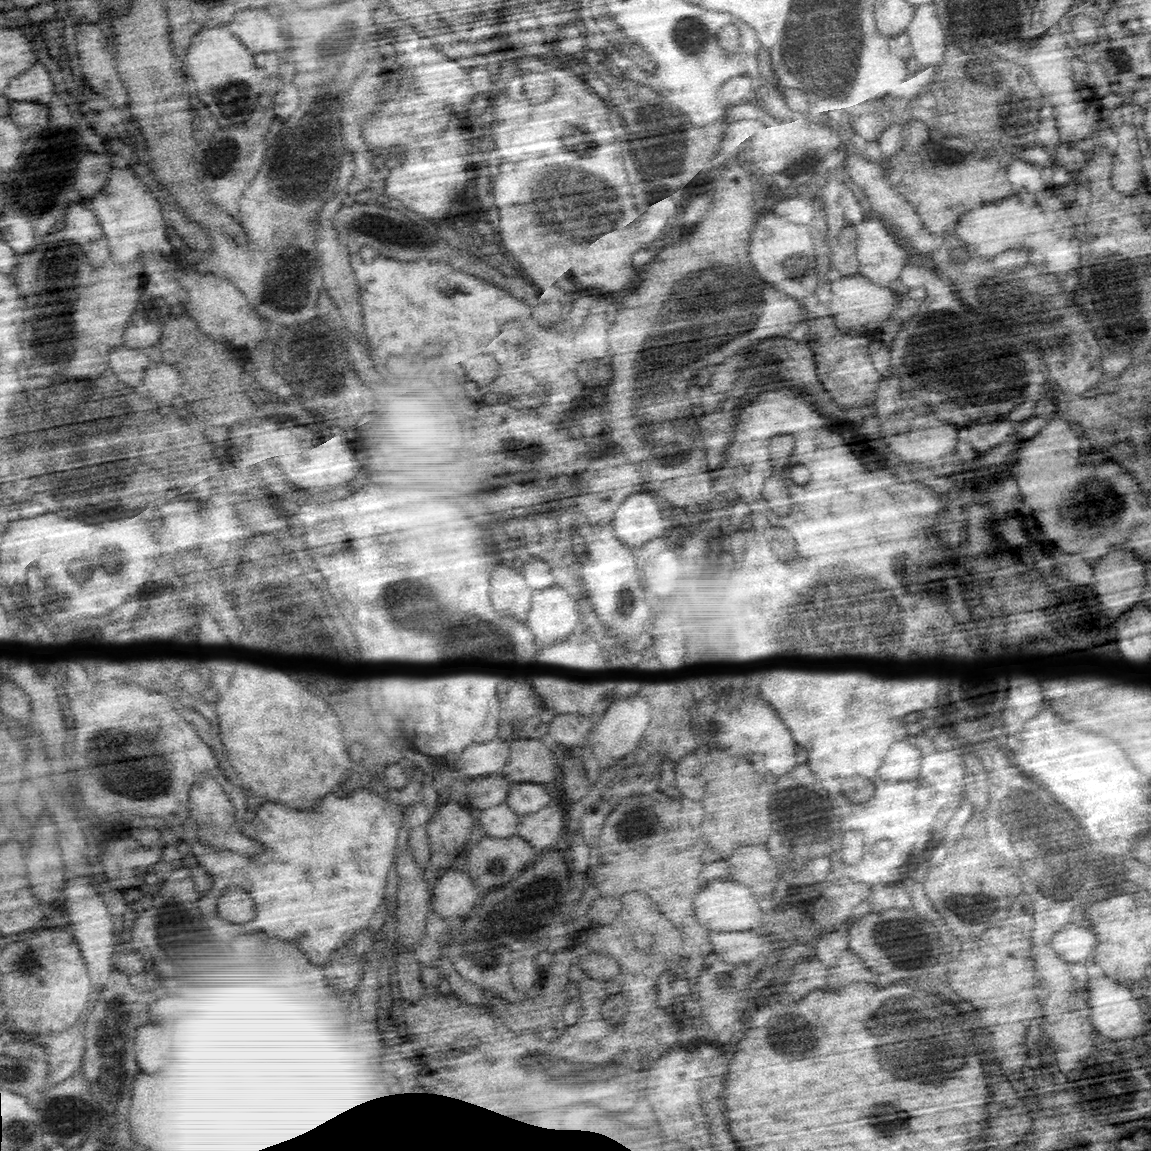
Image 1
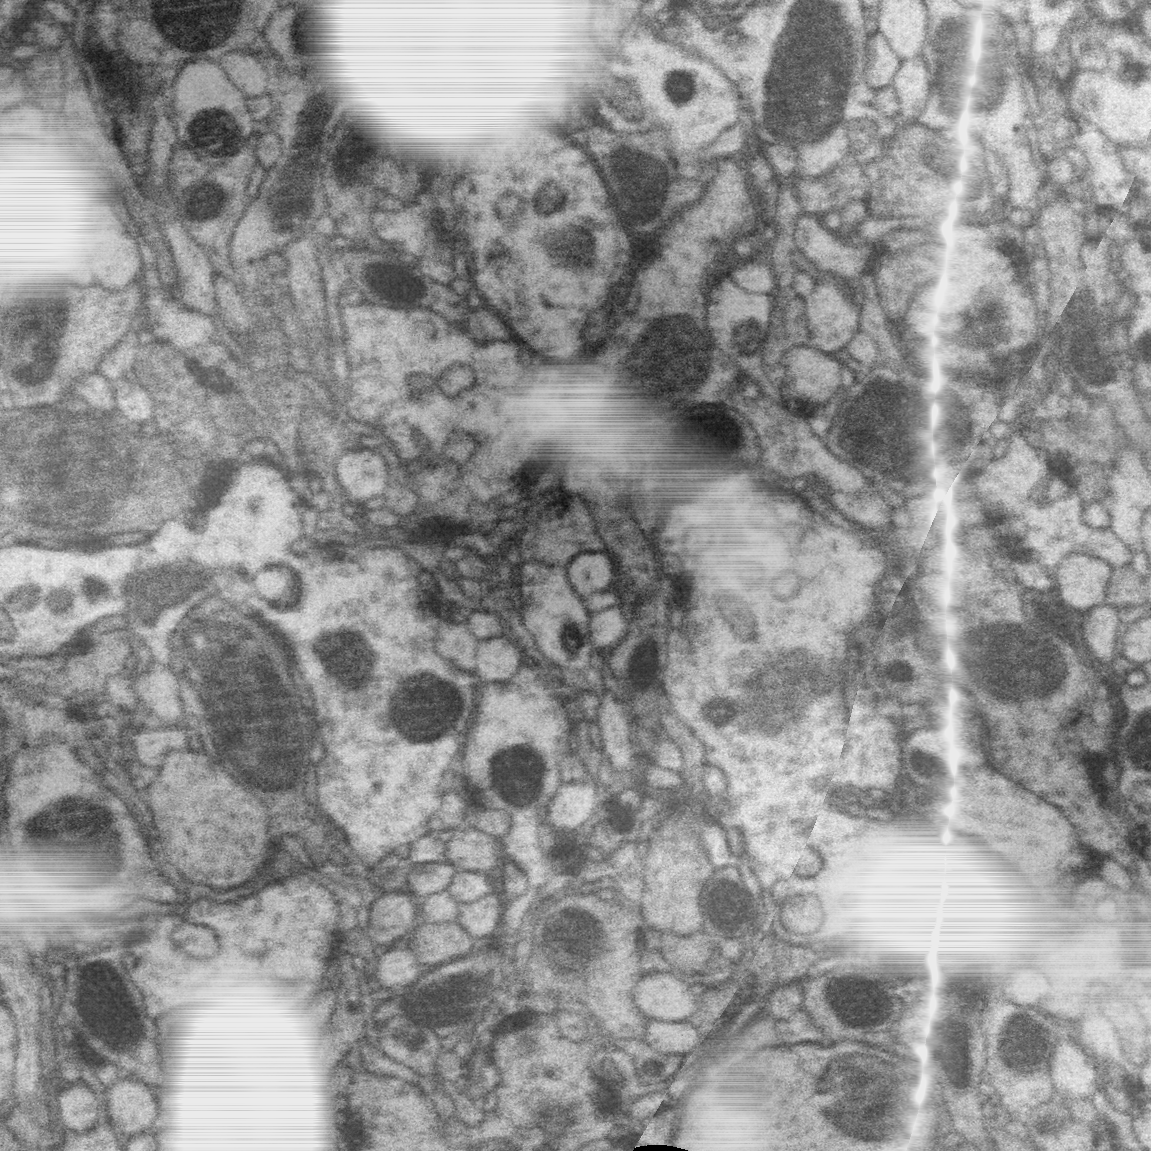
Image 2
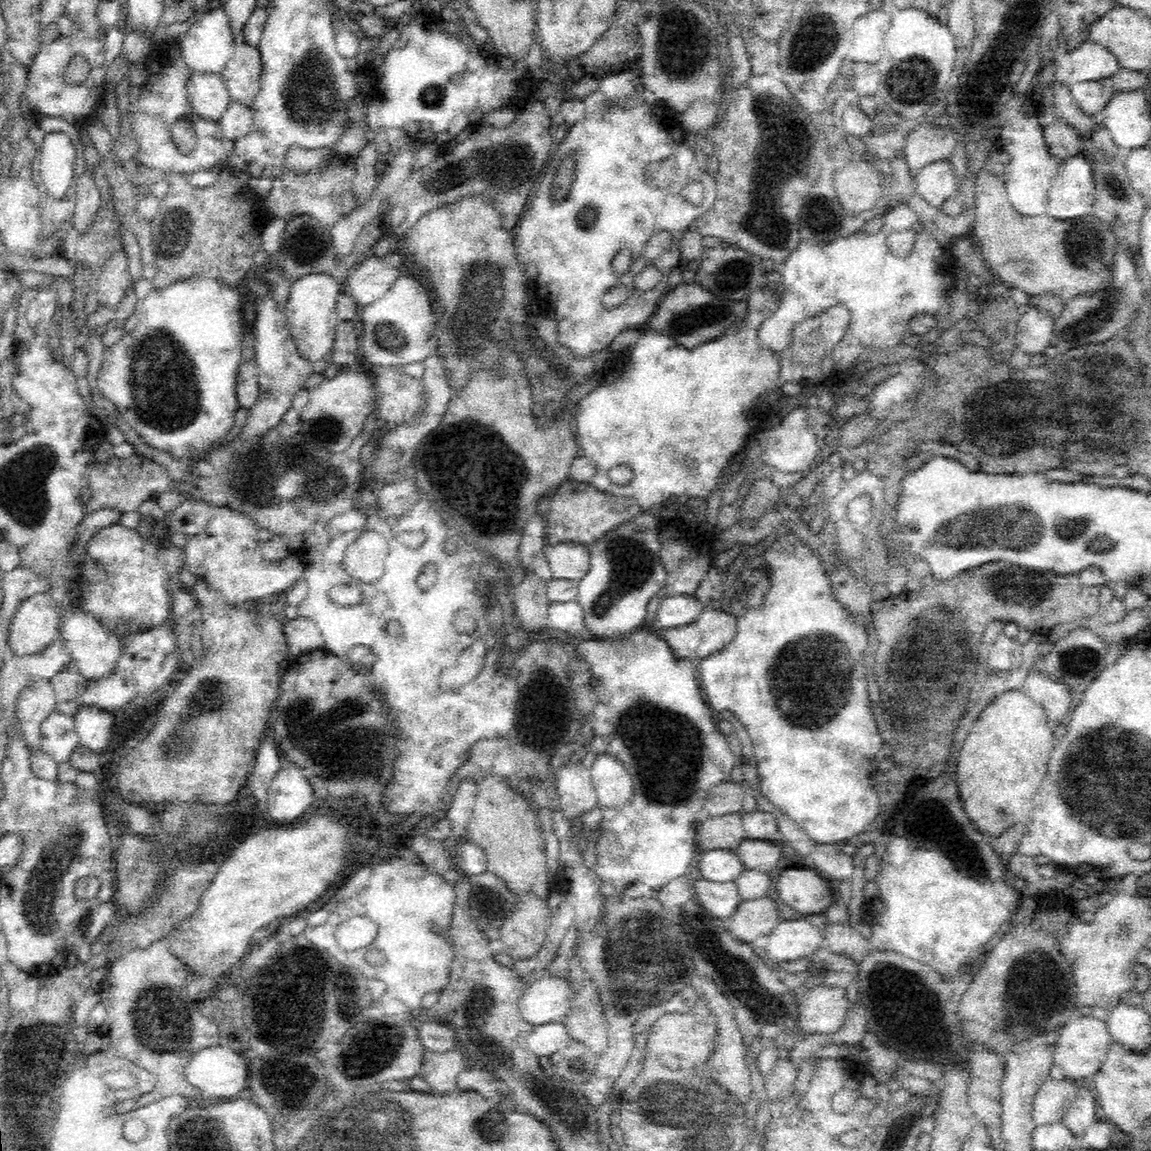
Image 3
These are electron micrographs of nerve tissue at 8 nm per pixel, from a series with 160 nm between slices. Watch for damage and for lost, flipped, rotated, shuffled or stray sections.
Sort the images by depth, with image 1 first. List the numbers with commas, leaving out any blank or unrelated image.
1, 2, 3

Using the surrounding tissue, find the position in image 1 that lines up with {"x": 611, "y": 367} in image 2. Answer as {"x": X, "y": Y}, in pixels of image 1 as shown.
{"x": 662, "y": 300}

